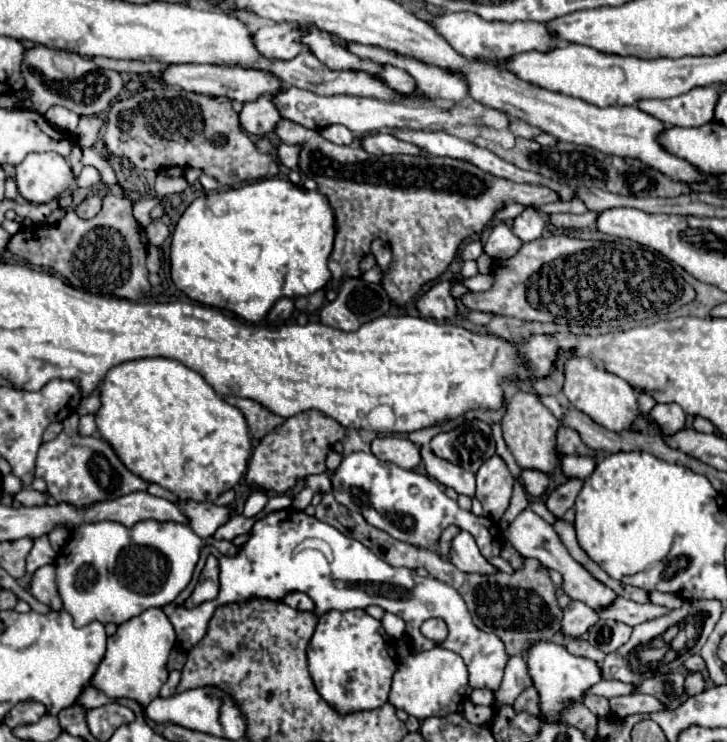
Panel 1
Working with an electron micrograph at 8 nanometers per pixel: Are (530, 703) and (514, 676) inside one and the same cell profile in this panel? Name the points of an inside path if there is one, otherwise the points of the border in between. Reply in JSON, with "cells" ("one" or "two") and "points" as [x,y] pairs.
{"cells":"two","points":[[511,708],[512,705],[515,703],[515,700],[519,697],[519,694],[521,694],[521,692],[525,690],[525,688],[532,687]]}

